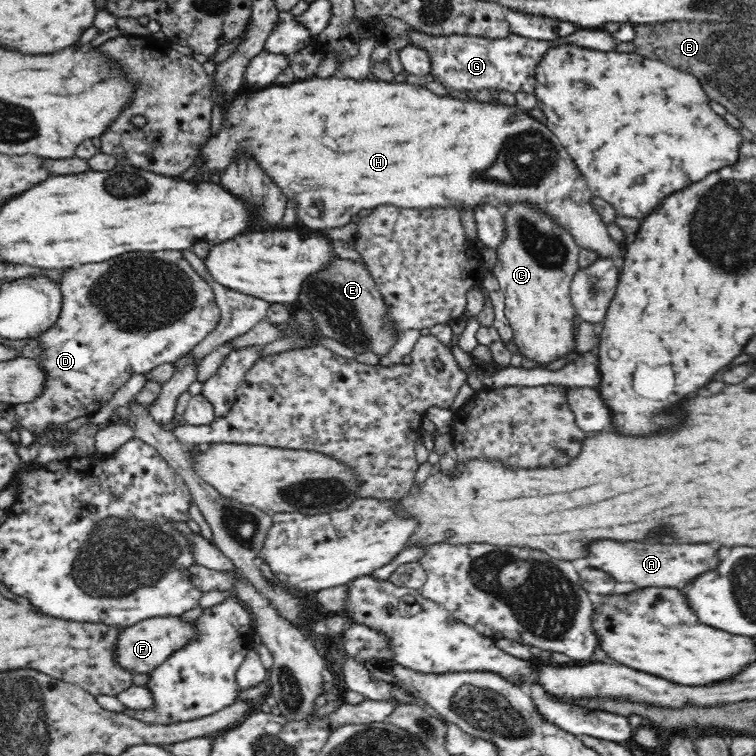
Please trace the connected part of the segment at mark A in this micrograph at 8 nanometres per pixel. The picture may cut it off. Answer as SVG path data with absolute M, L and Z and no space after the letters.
M602 540L594 542L588 550L586 560L612 574L618 582L632 582L638 588L644 586L672 586L672 588L684 588L684 582L704 574L708 570L714 570L718 562L718 552L712 550L706 544L638 544L638 542L616 542L616 540Z

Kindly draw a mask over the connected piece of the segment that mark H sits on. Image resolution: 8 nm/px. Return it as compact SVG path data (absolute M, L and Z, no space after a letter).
M338 74L335 76L332 76L328 78L328 80L320 80L318 77L312 77L309 79L304 80L296 80L293 83L290 83L290 86L282 85L282 86L276 86L272 85L271 87L268 87L261 91L253 91L250 94L240 95L236 96L229 104L226 106L226 114L222 116L222 124L220 127L220 130L215 133L211 134L210 138L206 140L206 144L202 144L200 148L200 152L198 152L197 160L202 158L202 162L204 162L204 172L206 174L214 174L214 172L224 172L228 166L230 166L230 162L236 158L236 156L240 156L240 148L242 150L246 150L248 154L252 154L254 158L256 158L256 162L262 166L262 170L280 186L280 190L284 192L284 196L288 198L288 200L292 200L294 204L296 204L296 212L298 212L298 220L302 222L304 220L304 226L308 226L308 228L314 228L314 231L321 233L323 229L325 228L334 228L336 226L342 226L348 222L350 222L350 218L352 216L356 216L360 210L364 210L364 208L370 210L373 208L376 208L380 205L391 205L392 207L398 207L398 208L434 208L434 207L442 207L444 206L456 206L458 209L462 208L462 206L465 206L465 208L472 208L474 209L474 206L478 206L478 204L482 204L486 202L486 198L488 196L496 196L498 200L500 200L502 206L506 204L512 204L512 202L529 202L530 204L535 204L537 208L540 210L543 210L543 212L547 212L550 216L553 216L555 218L555 221L558 224L561 224L562 228L565 228L573 237L574 240L579 244L581 248L584 248L586 250L592 250L596 252L598 258L616 258L621 255L622 250L624 251L624 244L618 242L615 239L612 239L610 237L610 234L608 233L608 229L606 229L607 224L604 224L604 221L600 218L600 215L594 210L593 204L590 203L590 200L592 200L592 193L590 192L590 189L586 186L586 179L584 179L584 175L579 171L579 169L576 167L576 164L573 162L571 157L568 154L568 151L562 146L562 143L558 139L555 138L554 133L547 127L547 125L541 124L540 122L536 121L534 118L530 117L528 113L526 113L526 110L523 110L522 108L518 107L508 107L500 105L500 103L480 103L480 102L473 102L470 100L470 102L460 102L460 100L456 100L456 98L450 98L450 96L446 96L446 98L440 98L440 96L436 96L436 94L432 94L430 90L426 90L426 88L422 88L422 86L414 86L414 84L396 84L396 82L370 82L370 80L352 80L352 78L338 78Z

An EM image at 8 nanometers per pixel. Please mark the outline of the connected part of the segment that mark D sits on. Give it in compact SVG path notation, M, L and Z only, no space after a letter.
M176 250L170 252L158 252L154 254L154 258L140 258L140 252L128 252L124 254L120 260L108 260L102 264L86 264L86 266L76 266L65 270L59 285L63 294L64 304L58 317L57 323L52 328L49 328L42 336L39 336L40 347L42 352L36 361L42 367L42 372L46 373L44 384L42 384L42 392L40 396L36 396L34 400L22 404L14 405L17 421L21 426L30 431L36 436L37 434L44 434L49 430L56 430L60 425L74 420L74 418L88 417L98 410L102 404L111 400L114 393L121 387L127 380L132 378L133 374L144 374L148 370L152 370L161 364L168 364L178 362L180 358L188 355L191 350L204 340L210 332L216 328L220 318L219 307L215 300L215 294L212 285L204 280L191 266L184 260L184 256Z

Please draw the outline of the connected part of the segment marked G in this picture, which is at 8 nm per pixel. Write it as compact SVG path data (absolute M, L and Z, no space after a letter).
M582 29L564 39L556 41L538 41L510 34L507 38L491 40L478 36L429 36L410 30L407 34L408 46L414 46L429 55L430 73L434 81L439 82L447 90L458 92L458 97L474 97L483 89L508 91L513 95L518 92L534 95L538 88L536 73L538 64L552 47L584 47L596 52L611 52L617 43L611 34L601 29Z

